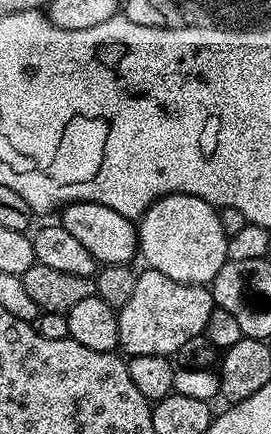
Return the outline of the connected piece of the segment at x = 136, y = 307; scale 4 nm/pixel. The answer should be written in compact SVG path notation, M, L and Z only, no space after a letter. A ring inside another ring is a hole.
M144 268L136 275L130 300L116 316L119 349L128 356L174 356L186 340L203 334L213 308L212 292L207 285L170 280L170 276L162 276L162 272Z

